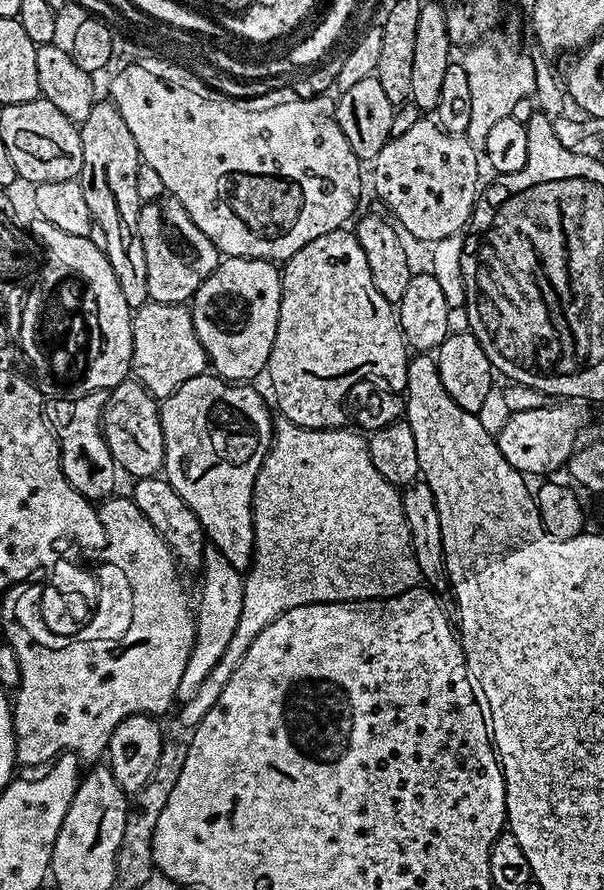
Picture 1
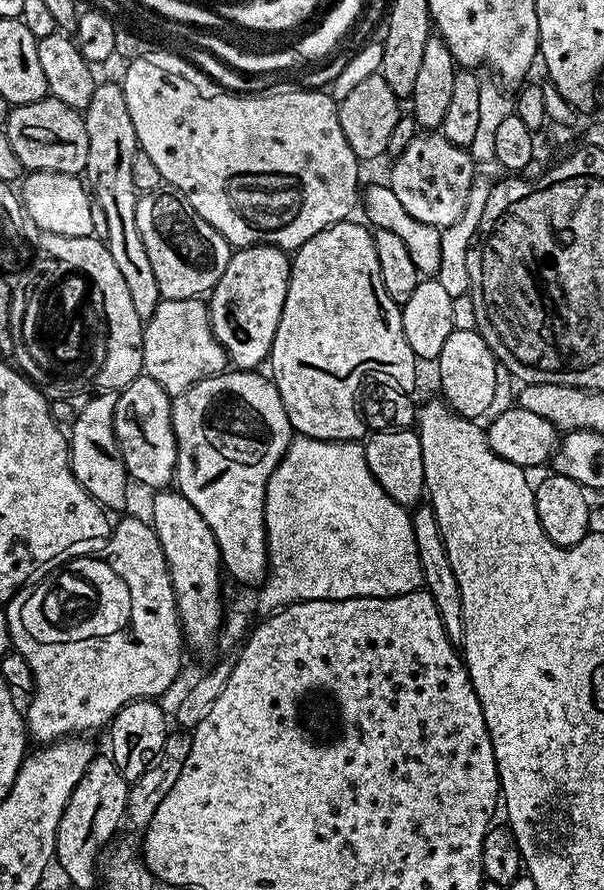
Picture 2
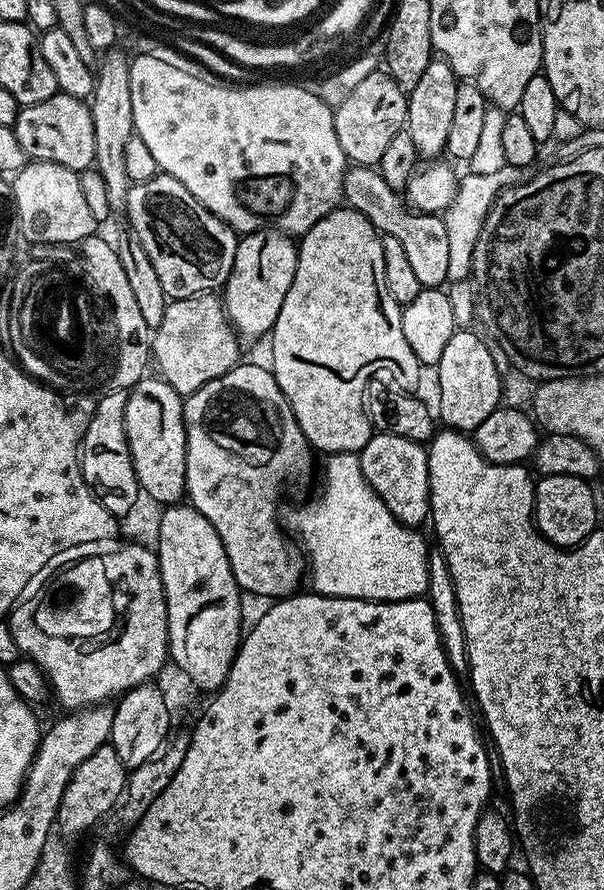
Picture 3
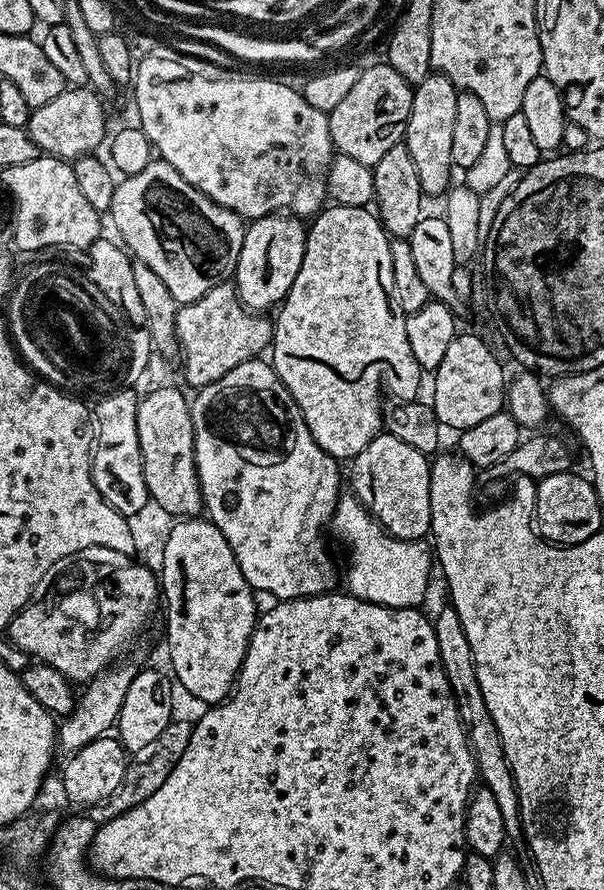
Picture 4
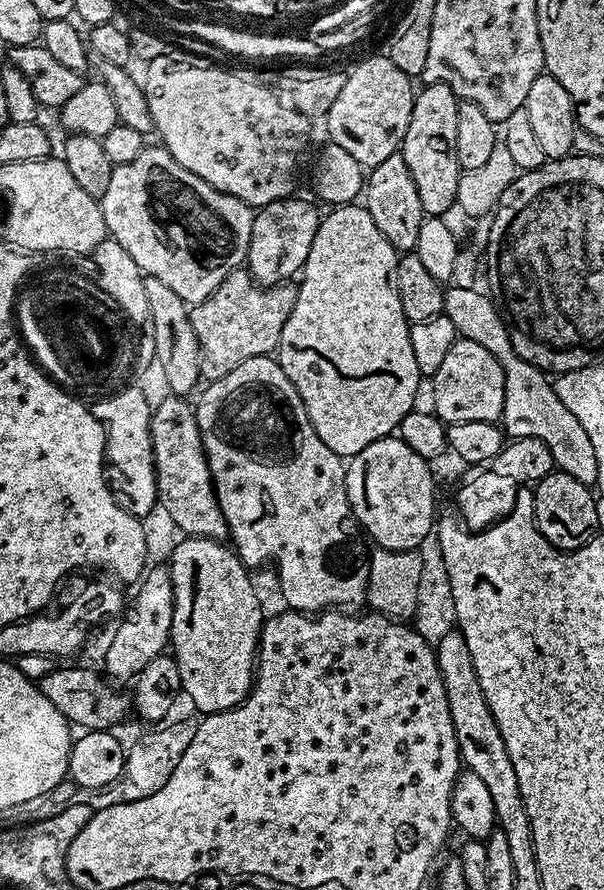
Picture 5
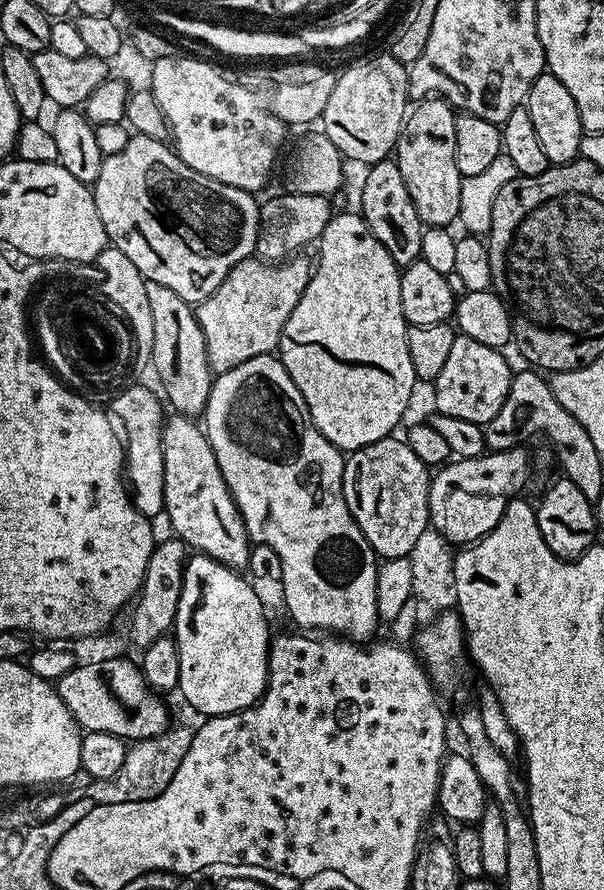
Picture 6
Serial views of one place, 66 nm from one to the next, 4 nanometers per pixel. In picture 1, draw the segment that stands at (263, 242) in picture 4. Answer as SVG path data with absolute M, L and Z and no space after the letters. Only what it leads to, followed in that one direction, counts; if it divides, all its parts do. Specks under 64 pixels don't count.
M238 252L225 259L222 270L207 285L198 297L200 326L213 353L218 357L225 373L237 378L248 378L260 367L269 363L272 355L274 334L278 330L278 318L284 301L284 268L275 256L263 253Z

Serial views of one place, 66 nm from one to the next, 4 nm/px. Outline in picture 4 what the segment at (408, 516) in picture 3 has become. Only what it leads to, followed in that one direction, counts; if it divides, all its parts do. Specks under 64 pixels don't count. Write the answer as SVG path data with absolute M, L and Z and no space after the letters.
M387 434L375 436L350 461L352 467L351 495L381 524L391 536L403 540L422 540L429 535L430 522L430 460L414 446Z

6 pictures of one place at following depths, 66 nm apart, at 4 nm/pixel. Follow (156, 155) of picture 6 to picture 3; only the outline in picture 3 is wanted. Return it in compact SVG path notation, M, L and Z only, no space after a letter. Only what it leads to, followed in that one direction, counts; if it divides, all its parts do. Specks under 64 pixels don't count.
M157 174L141 184L132 184L128 190L128 211L126 220L132 223L131 235L142 242L150 262L154 262L154 270L158 270L158 282L162 282L162 290L169 300L181 300L198 296L202 292L211 292L219 289L228 281L230 270L234 266L236 241L238 234L222 218L218 218L178 178Z

